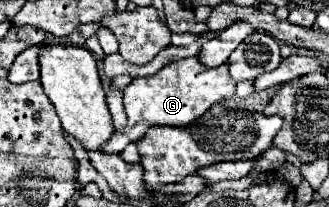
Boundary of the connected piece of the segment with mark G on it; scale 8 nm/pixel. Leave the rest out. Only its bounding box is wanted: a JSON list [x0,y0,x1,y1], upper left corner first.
[106,58,234,152]

